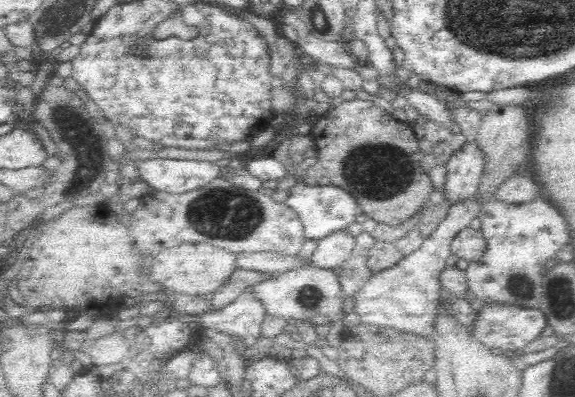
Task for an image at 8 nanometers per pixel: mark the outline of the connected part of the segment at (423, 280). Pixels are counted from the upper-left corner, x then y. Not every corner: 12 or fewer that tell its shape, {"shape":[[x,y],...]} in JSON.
{"shape":[[452,204],[421,248],[352,298],[364,325],[433,336],[451,245],[478,219]]}

